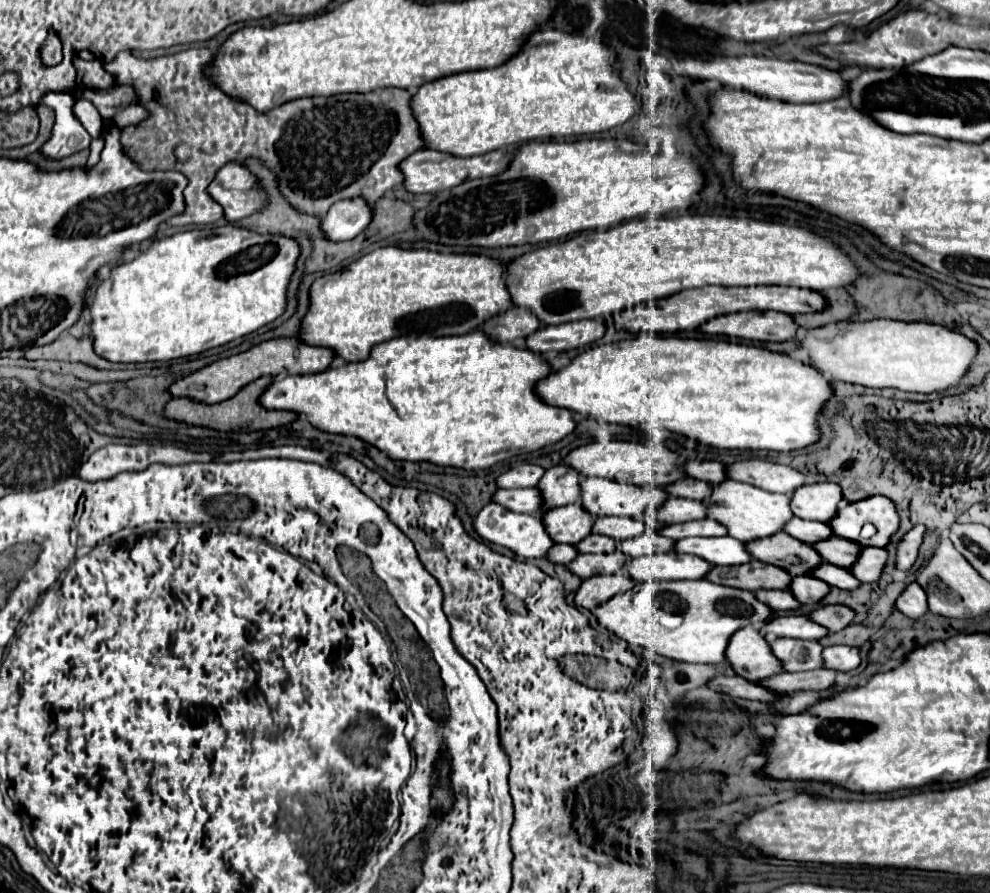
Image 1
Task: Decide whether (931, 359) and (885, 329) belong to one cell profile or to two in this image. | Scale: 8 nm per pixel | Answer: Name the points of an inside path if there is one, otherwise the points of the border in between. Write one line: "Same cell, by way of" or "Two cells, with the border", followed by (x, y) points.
Same cell, by way of (907, 347)

